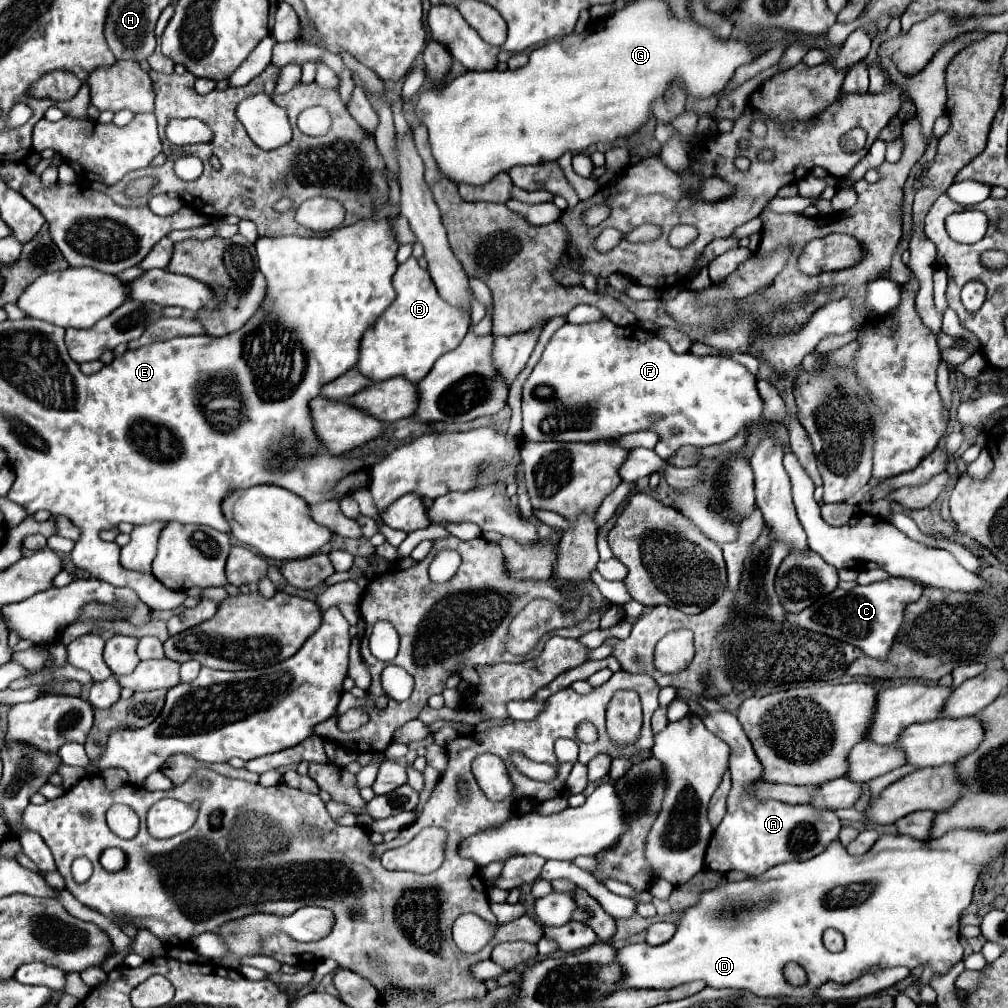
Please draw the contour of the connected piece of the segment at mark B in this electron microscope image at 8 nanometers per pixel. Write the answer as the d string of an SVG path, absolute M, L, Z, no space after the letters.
M414 256L398 266L392 284L398 298L364 334L358 368L374 382L394 376L406 376L412 382L420 382L442 354L454 350L464 340L470 330L470 318L462 308L448 304L438 294L428 270L420 268Z

